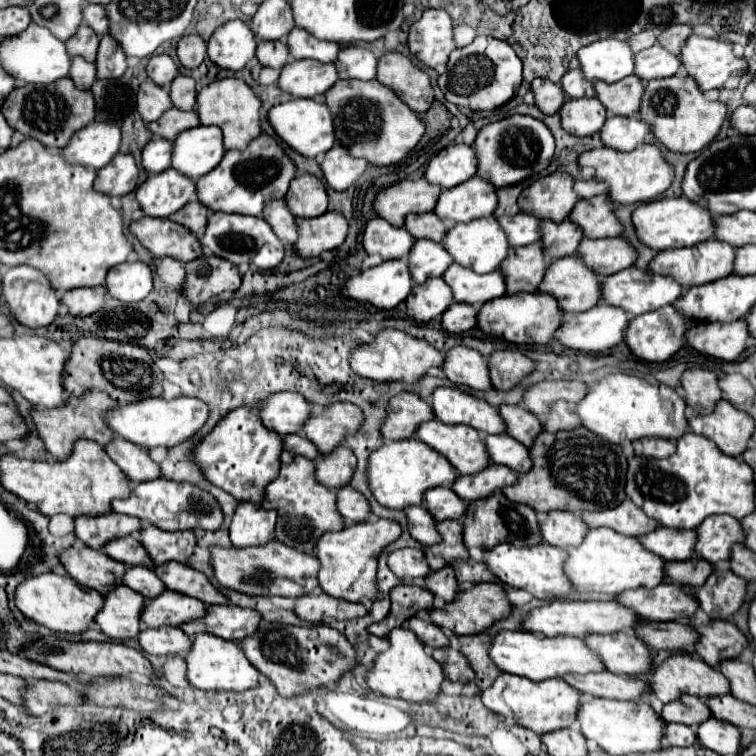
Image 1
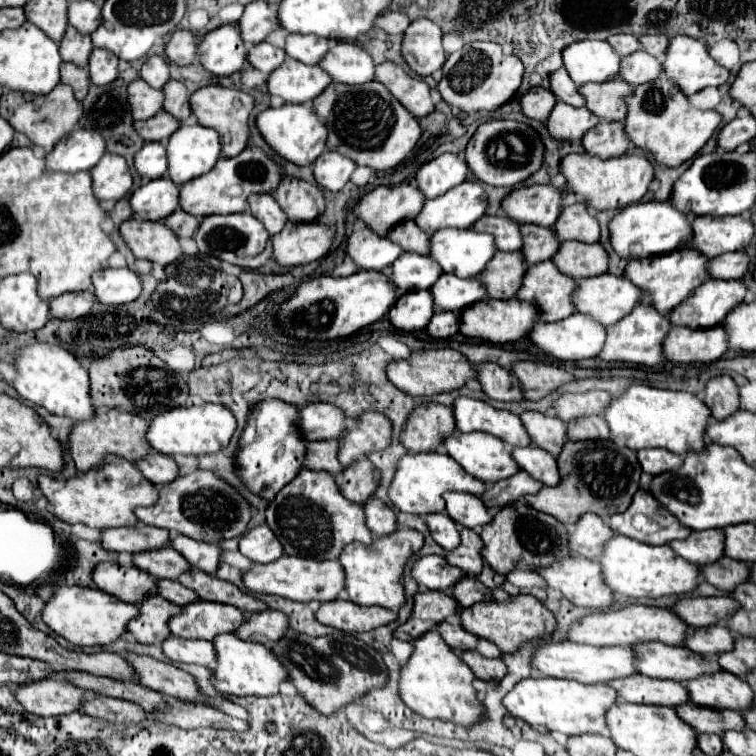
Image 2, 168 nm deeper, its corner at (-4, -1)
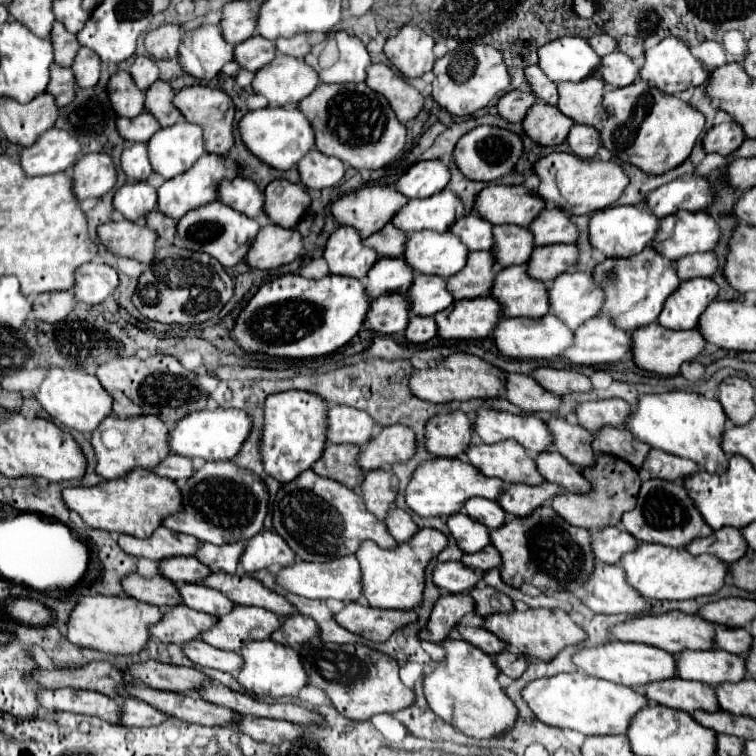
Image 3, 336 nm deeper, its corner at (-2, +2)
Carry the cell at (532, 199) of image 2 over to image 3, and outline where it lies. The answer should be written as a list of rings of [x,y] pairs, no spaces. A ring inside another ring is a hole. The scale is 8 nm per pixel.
[[[491,184],[479,192],[475,208],[493,224],[517,224],[527,228],[545,208],[545,200],[525,186]]]

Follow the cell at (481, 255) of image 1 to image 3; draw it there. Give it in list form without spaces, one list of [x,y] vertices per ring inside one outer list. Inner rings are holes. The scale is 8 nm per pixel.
[[[421,230],[421,232],[409,234],[403,260],[421,274],[437,274],[443,278],[451,278],[459,270],[463,270],[463,266],[467,264],[467,254],[469,254],[467,246],[463,246],[463,242],[459,242],[459,238],[455,238],[455,234],[451,234],[451,232],[439,234],[435,230]]]

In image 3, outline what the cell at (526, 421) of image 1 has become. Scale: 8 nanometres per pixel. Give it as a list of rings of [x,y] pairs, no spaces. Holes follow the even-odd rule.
[[[549,418],[547,428],[553,436],[553,446],[555,450],[569,460],[571,464],[583,468],[593,464],[593,450],[591,450],[591,440],[593,434],[577,424],[569,424],[565,418]]]

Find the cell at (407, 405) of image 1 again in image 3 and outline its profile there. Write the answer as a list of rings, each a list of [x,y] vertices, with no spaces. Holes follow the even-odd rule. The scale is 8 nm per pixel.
[[[461,410],[437,414],[425,426],[425,448],[433,456],[457,458],[471,442],[471,422]]]

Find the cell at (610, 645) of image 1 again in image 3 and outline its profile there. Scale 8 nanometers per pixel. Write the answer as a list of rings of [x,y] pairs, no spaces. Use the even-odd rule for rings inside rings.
[[[683,650],[675,656],[677,676],[683,680],[697,680],[707,686],[719,682],[737,682],[745,678],[745,660],[731,652],[711,650]]]

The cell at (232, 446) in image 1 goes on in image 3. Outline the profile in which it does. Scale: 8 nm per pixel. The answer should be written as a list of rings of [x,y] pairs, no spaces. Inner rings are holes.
[[[301,390],[279,392],[265,400],[259,452],[263,468],[269,476],[285,484],[297,478],[303,470],[309,470],[313,466],[313,462],[321,456],[325,448],[325,432],[327,432],[325,412],[327,406],[319,396]]]

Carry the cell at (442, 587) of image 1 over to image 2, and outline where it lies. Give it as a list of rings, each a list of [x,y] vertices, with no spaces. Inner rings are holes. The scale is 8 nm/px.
[[[465,577],[461,579],[455,587],[453,587],[453,595],[457,599],[457,603],[461,607],[473,607],[475,603],[481,603],[481,601],[489,601],[489,589],[477,581],[477,579],[471,579],[471,577]]]

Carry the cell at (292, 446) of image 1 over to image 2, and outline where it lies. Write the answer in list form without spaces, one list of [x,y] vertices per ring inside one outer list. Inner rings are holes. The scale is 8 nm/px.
[[[307,441],[307,455],[305,455],[305,467],[315,471],[329,471],[331,475],[341,475],[343,465],[337,459],[339,441]]]

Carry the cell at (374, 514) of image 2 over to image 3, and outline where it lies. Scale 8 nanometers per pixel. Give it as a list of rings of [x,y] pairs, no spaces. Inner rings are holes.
[[[395,506],[387,512],[383,522],[397,542],[405,542],[411,538],[411,534],[417,532],[417,524],[411,520],[411,516],[405,510],[399,510]]]

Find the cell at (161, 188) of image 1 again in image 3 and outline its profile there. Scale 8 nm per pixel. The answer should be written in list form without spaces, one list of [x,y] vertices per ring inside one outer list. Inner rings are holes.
[[[133,182],[125,184],[117,190],[113,198],[113,206],[127,220],[143,220],[151,210],[157,208],[157,190],[149,182]]]

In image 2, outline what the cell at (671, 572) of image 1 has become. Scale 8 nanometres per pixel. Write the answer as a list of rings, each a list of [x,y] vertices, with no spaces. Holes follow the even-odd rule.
[[[723,557],[713,565],[701,567],[701,575],[703,575],[705,581],[709,581],[717,589],[723,589],[723,591],[729,591],[729,593],[737,585],[749,581],[749,571],[751,571],[749,563],[737,561],[737,559],[731,559],[731,557]]]

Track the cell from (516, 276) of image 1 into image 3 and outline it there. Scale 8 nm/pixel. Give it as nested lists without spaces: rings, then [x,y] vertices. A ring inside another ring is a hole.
[[[471,252],[467,258],[467,266],[447,280],[447,288],[451,290],[455,300],[489,296],[495,274],[497,264],[493,252]]]

